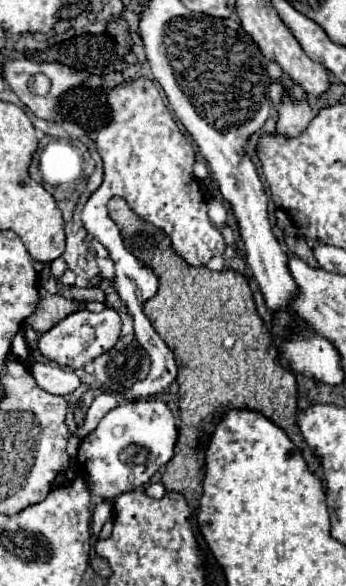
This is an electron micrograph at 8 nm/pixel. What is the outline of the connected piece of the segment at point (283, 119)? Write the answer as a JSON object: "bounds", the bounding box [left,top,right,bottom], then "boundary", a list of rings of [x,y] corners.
{"bounds":[270,82,314,138],"boundary":[[[272,82],[270,84],[270,98],[278,108],[278,122],[276,122],[276,132],[286,136],[286,138],[296,138],[300,136],[306,126],[310,124],[310,120],[314,118],[308,102],[304,100],[304,90],[296,84],[290,84],[290,94],[296,98],[296,102],[282,102],[282,88]]]}

